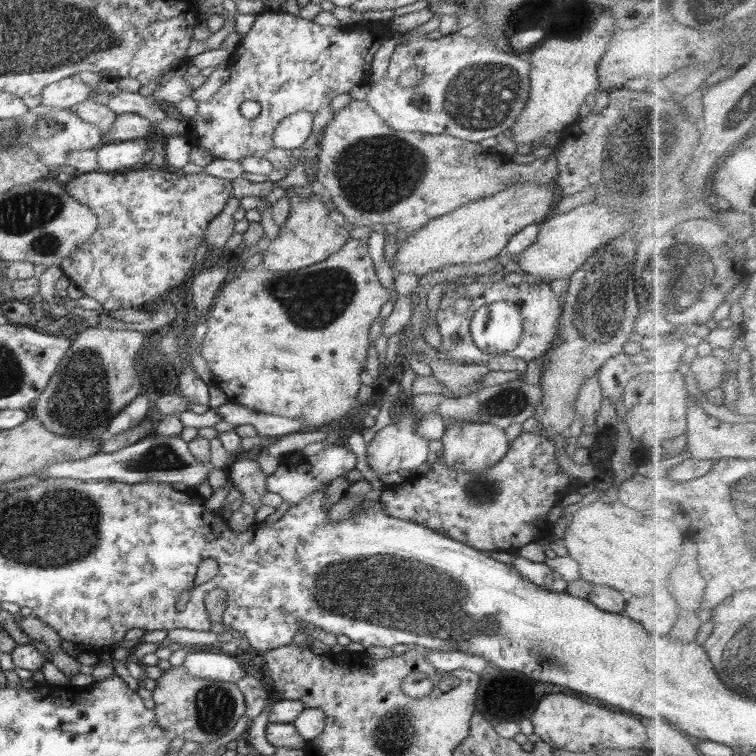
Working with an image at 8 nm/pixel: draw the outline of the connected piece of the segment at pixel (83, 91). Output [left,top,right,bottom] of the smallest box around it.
[40,75,91,109]

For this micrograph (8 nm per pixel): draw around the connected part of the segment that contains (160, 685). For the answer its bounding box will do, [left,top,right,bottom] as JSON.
[151,665,246,745]

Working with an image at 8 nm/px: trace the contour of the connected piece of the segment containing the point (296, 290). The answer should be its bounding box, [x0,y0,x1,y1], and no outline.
[200,239,391,431]

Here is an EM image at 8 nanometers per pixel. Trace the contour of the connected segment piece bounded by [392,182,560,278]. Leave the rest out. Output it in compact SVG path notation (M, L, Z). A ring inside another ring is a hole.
M523 182L482 200L474 200L452 212L429 220L418 231L407 235L393 255L393 268L401 274L421 278L428 272L454 264L478 264L497 257L520 229L542 222L559 201L557 188L551 184Z

